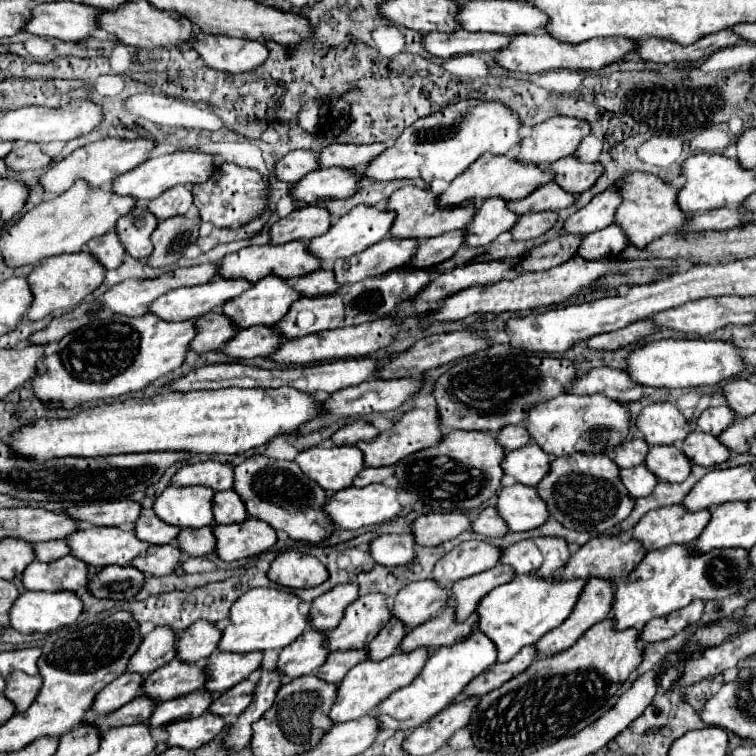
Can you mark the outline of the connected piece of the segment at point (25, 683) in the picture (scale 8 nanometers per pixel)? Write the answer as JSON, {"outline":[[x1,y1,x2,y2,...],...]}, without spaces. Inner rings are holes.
{"outline":[[15,670,13,674,5,676,5,682,7,682,5,698,9,698,15,704,17,712,27,710,27,706,31,706,31,702,35,700,35,694,39,690,39,678]]}

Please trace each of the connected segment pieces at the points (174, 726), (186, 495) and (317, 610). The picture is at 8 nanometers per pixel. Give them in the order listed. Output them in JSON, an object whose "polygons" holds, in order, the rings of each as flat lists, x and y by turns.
{"polygons":[[[205,712,197,718,185,718,185,720,179,720,179,722,171,722,169,726,165,726,169,738,167,738,167,748,173,748,173,746,179,746,179,748,185,748,189,752,197,750,199,746,211,742,217,734,221,734,225,728,225,720,211,714,211,712]],[[169,486,155,500,155,514,179,528,201,528,213,524,213,496,209,486]],[[343,584,315,598,309,608,309,626,319,632,333,630,343,618,343,610,351,604,351,600,357,600,357,590,359,588,355,584]]]}

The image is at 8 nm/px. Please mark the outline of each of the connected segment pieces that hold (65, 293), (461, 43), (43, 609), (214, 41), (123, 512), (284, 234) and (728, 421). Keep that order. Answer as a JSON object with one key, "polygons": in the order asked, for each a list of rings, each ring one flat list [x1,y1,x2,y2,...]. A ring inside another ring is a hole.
{"polygons":[[[77,252,77,254,59,254,55,258,47,258,47,262,41,262,33,268,33,272,27,276,33,302,25,314,27,320,35,322,45,316,49,316,55,310,69,310,75,308,87,294,91,294,101,282,103,282,105,270,99,266,91,254]],[[431,32,423,36,423,44,427,52,451,58,459,54,473,54,473,52,499,52,511,42,507,34,489,34,489,32]],[[23,592,15,600,9,616,11,628,33,634,51,632,73,624,83,612,83,602,75,592]],[[205,32,199,34,199,42,195,42,193,48,199,52,209,68,229,74,251,72,269,56,269,50,263,42,215,36]],[[119,500,105,504,87,504,67,510,75,520,93,526,131,526,141,514,141,504,135,500]],[[303,206,289,216,277,220,271,230,271,244,285,244,293,240,311,240,321,236,331,226,331,216,323,206]],[[719,406,719,408,709,408,705,410,699,418,697,418,697,428,701,432,719,436,723,430,727,430,733,422,735,422,735,412,727,406]]]}

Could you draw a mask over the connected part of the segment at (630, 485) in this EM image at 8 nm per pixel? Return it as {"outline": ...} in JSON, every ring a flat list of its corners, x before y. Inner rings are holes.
{"outline":[[645,464,629,468,629,470,621,470,621,480,627,486,629,494,635,498,649,496,659,482,659,478,653,472,649,472,649,468]]}

